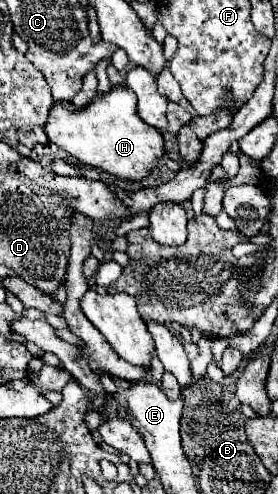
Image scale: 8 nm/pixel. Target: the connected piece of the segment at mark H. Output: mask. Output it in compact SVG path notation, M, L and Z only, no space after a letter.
M111 86L109 92L97 94L83 108L75 108L73 102L55 102L43 130L53 144L79 162L101 168L123 180L145 178L165 152L161 132L139 118L135 94L125 86Z

